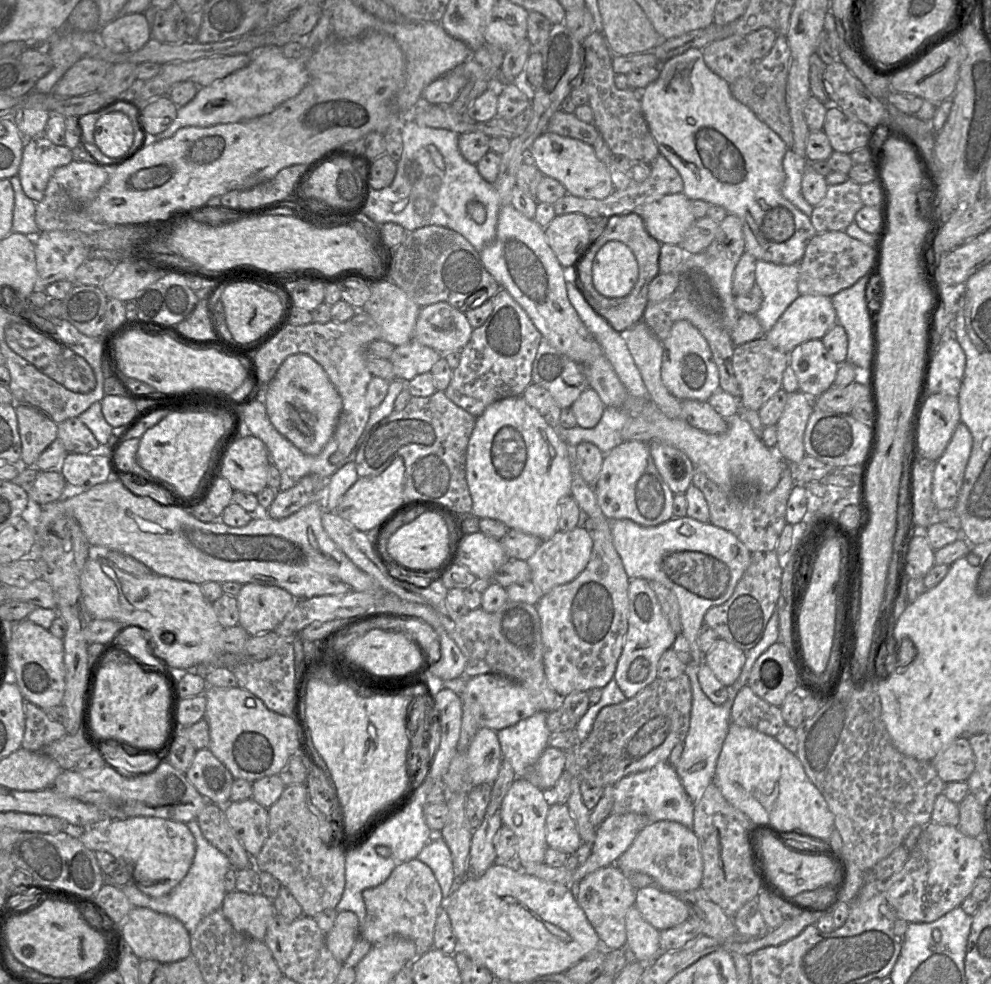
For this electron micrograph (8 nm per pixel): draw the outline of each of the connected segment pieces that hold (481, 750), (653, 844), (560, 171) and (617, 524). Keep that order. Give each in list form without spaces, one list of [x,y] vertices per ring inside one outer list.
[[[479,728],[465,751],[458,751],[451,760],[442,783],[448,793],[469,793],[474,787],[493,784],[502,763],[497,731]]]
[[[658,821],[647,825],[615,865],[624,873],[642,872],[650,875],[657,886],[680,893],[701,887],[703,859],[699,841],[693,830],[675,821]]]
[[[546,131],[533,142],[530,151],[538,170],[544,176],[559,181],[565,187],[567,194],[602,200],[614,191],[606,164],[597,158],[594,147],[589,144]]]
[[[688,516],[673,517],[658,526],[642,526],[628,519],[610,520],[610,526],[613,545],[628,577],[661,582],[675,594],[680,608],[682,633],[689,643],[694,666],[700,668],[704,653],[700,649],[698,635],[704,615],[708,609],[723,604],[731,597],[751,562],[752,552],[730,531]]]

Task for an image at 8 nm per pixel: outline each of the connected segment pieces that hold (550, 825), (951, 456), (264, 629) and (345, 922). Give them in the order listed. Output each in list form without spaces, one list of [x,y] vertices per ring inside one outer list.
[[[554,803],[546,818],[548,847],[570,855],[577,851],[582,840],[567,804]]]
[[[960,422],[945,451],[935,463],[932,500],[937,510],[955,507],[972,446],[972,434],[967,426]]]
[[[253,583],[243,584],[236,599],[239,625],[250,636],[274,631],[296,601],[283,588]]]
[[[352,911],[339,912],[334,926],[325,934],[325,943],[332,955],[345,963],[359,937],[359,920]]]

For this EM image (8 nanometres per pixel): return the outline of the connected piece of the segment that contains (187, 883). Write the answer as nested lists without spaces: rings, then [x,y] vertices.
[[[191,820],[185,824],[195,838],[196,852],[188,873],[176,887],[161,897],[148,896],[132,883],[118,887],[126,895],[133,907],[149,908],[172,916],[182,922],[189,933],[193,933],[202,919],[221,908],[227,893],[224,886],[224,878],[232,866],[228,857],[203,836],[197,820]]]

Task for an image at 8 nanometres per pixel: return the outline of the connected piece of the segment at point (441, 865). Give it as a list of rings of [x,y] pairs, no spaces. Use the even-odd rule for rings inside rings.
[[[440,833],[434,834],[434,837],[420,851],[417,859],[433,871],[442,894],[446,898],[456,888],[459,881],[454,875],[452,855],[446,842]]]

